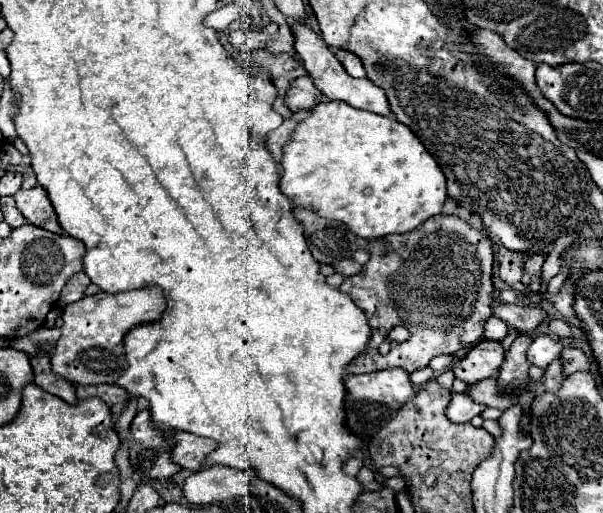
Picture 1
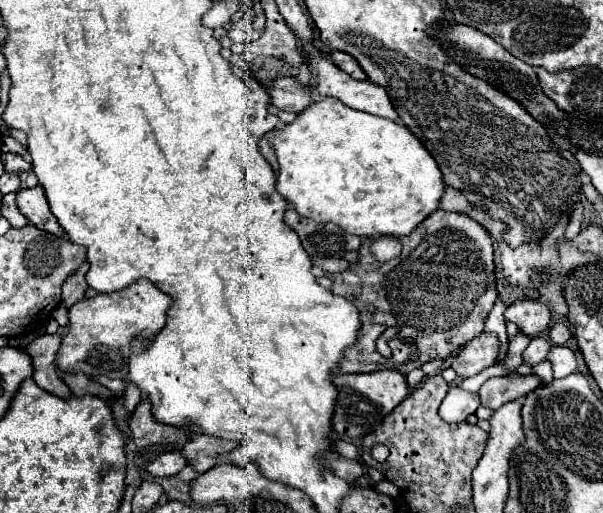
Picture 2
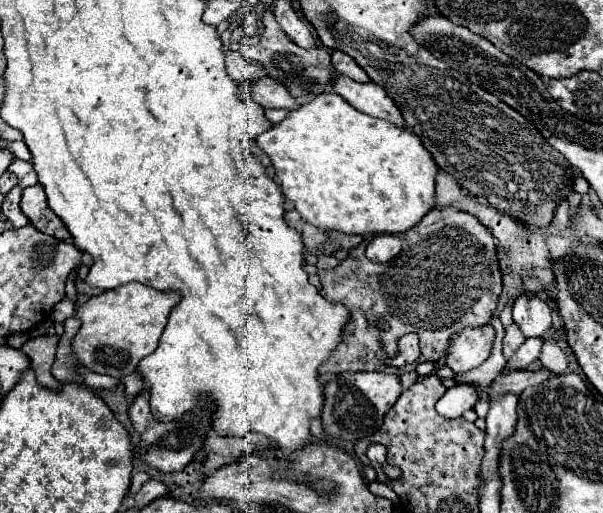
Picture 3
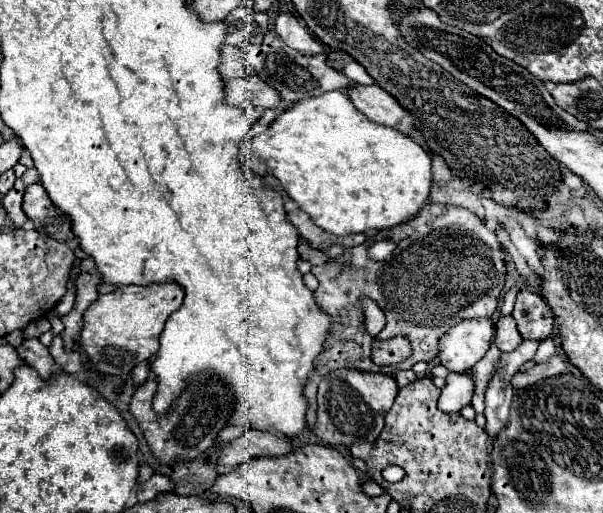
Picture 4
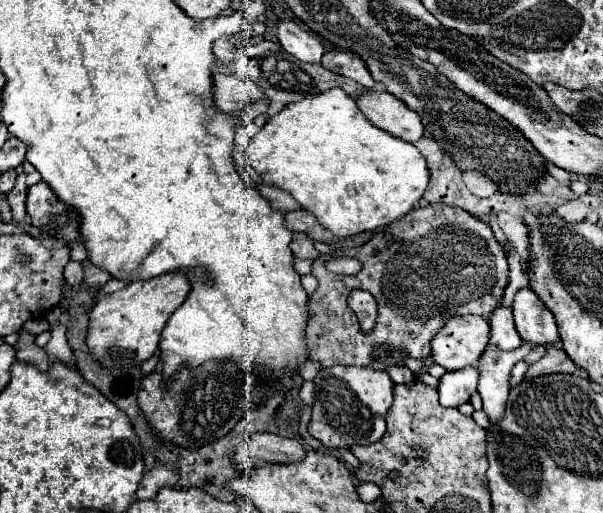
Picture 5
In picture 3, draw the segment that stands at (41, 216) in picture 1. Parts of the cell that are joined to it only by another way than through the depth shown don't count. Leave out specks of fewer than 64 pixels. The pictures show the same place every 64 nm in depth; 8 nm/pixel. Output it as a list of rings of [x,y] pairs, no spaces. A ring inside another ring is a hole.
[[[34,184],[24,190],[22,202],[20,202],[22,212],[28,216],[28,220],[44,234],[50,234],[58,240],[68,240],[70,232],[64,226],[64,222],[50,210],[46,194],[42,184]]]

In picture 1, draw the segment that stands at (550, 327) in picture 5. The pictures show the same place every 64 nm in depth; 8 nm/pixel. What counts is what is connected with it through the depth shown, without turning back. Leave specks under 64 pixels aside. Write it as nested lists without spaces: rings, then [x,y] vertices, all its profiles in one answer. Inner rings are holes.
[[[494,304],[494,314],[500,316],[508,326],[518,328],[520,332],[534,332],[548,316],[544,308],[526,304]]]

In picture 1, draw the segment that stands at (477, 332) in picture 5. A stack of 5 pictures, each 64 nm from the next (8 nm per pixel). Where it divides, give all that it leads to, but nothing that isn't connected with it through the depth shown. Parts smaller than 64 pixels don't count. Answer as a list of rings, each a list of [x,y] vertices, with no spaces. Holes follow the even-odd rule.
[[[480,340],[462,360],[458,360],[452,370],[456,378],[470,382],[480,382],[486,378],[492,378],[498,374],[500,366],[504,362],[504,348],[496,340]]]

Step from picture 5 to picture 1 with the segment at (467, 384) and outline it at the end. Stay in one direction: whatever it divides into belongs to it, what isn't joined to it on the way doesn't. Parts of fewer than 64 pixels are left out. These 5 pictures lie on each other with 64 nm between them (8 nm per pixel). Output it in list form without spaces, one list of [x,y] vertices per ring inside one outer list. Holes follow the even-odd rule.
[[[452,392],[450,396],[450,404],[446,408],[446,418],[452,422],[470,422],[474,416],[478,416],[486,406],[484,404],[476,404],[466,392],[458,394]]]

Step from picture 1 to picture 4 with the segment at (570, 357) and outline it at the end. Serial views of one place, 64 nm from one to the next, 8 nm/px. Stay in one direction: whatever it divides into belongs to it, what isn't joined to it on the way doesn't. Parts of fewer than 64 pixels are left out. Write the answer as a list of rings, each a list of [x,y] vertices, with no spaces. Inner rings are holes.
[[[548,338],[548,340],[544,340],[544,342],[540,342],[540,346],[538,346],[538,350],[536,350],[536,354],[534,354],[534,362],[546,362],[550,356],[554,356],[556,354],[556,346],[554,346],[554,342]]]

